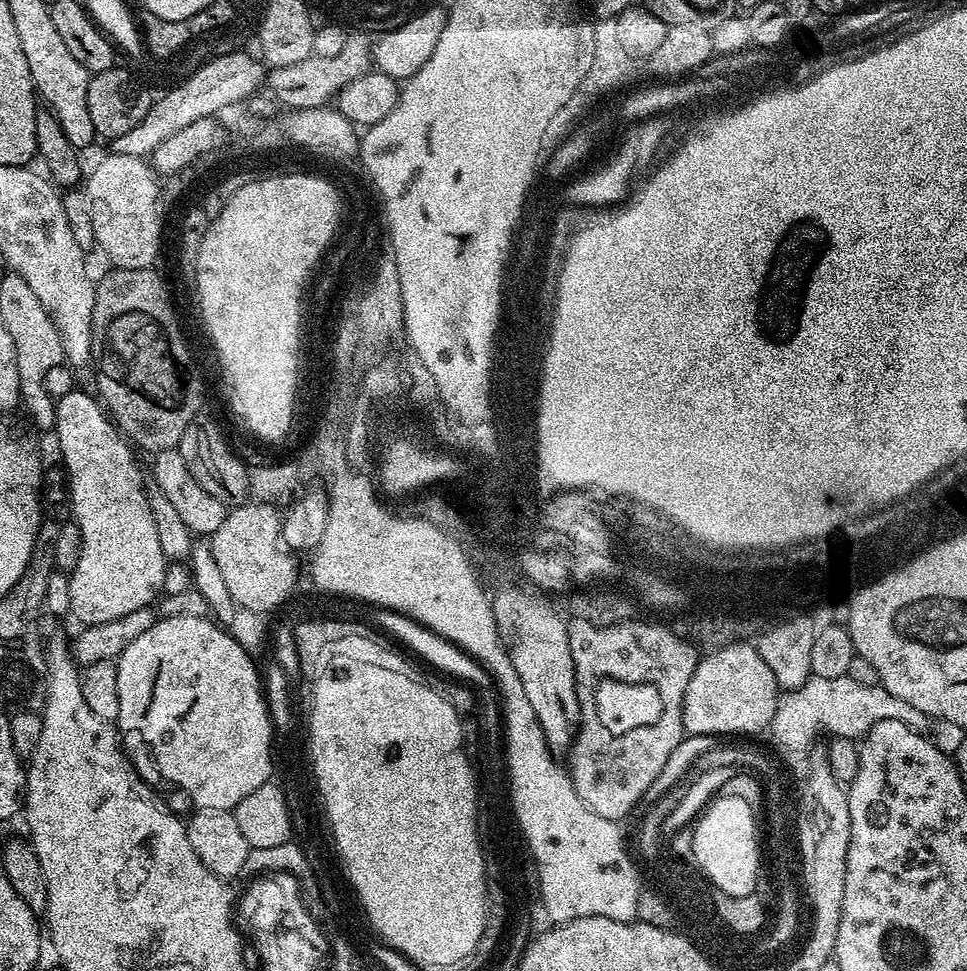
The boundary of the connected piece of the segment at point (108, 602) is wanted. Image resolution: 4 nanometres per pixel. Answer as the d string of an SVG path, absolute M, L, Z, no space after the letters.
M68 392L64 397L56 400L56 426L54 429L56 440L60 443L60 452L64 455L64 468L68 471L66 476L66 492L72 495L72 512L74 523L80 527L82 534L82 558L78 558L78 566L70 573L70 616L71 619L81 620L81 625L101 624L102 622L114 622L114 618L122 618L122 614L130 614L133 610L142 610L149 607L161 595L164 586L164 572L166 561L162 554L162 542L158 542L158 526L154 526L154 514L152 513L152 501L140 489L140 464L136 461L137 453L127 436L110 419L109 413L102 407L101 401L95 395L88 392Z

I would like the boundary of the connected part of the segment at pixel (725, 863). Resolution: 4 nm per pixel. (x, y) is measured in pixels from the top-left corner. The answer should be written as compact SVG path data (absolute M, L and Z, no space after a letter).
M717 795L695 821L692 828L694 864L708 875L708 884L716 892L748 892L748 888L752 888L752 876L756 876L756 844L752 844L752 819L755 817L753 807L742 798Z

